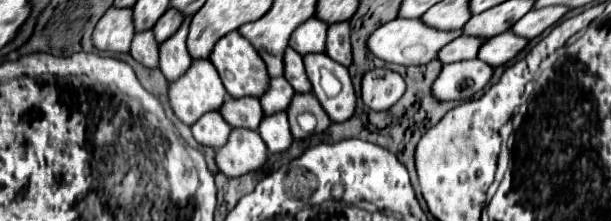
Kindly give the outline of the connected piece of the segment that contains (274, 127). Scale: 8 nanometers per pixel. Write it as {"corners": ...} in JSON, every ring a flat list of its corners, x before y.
{"corners":[[278,111,276,115,266,115,264,121,260,121,258,133,270,153,282,153,292,143,292,135,284,111]]}

